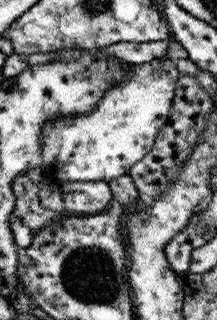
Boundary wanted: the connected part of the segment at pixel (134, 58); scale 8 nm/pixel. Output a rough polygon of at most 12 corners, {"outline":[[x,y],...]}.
{"outline":[[168,40],[119,42],[101,48],[125,64],[167,58]]}

